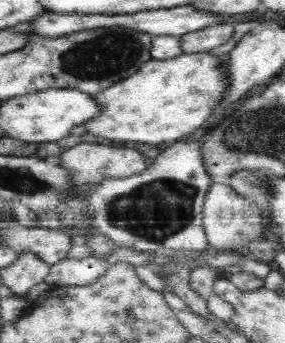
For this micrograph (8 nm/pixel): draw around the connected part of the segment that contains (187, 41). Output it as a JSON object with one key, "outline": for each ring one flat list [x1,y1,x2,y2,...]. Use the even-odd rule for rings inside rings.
{"outline":[[215,23,213,26,184,34,180,37,180,49,185,54,208,52,229,42,232,34,232,23]]}

